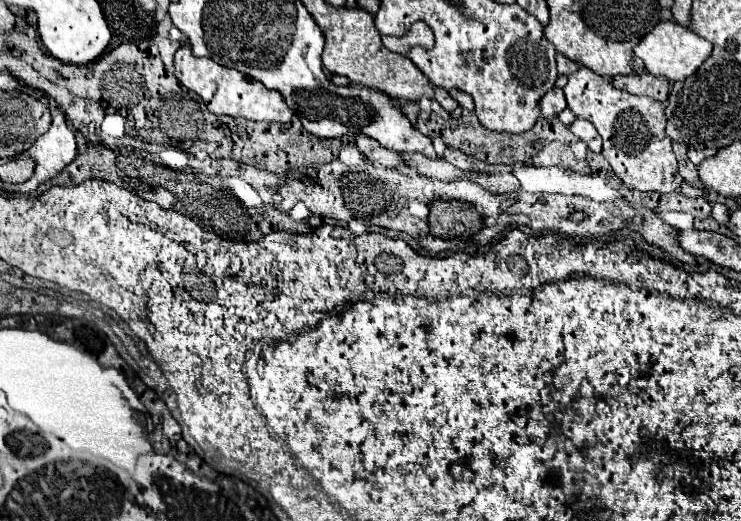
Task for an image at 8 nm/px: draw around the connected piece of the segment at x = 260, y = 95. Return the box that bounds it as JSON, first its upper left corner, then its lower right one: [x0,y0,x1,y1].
[174,44,292,122]

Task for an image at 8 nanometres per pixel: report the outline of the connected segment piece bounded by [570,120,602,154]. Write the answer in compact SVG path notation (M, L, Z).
M576 120L572 126L570 126L572 134L578 136L582 142L588 144L588 148L596 154L602 152L602 140L600 140L600 134L596 132L596 128L588 122L588 120Z

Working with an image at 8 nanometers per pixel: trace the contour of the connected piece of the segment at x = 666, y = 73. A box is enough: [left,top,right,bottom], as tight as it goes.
[634,22,712,82]

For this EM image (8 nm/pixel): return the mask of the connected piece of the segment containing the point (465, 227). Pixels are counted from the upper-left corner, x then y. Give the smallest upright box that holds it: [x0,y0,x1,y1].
[428,200,484,240]

